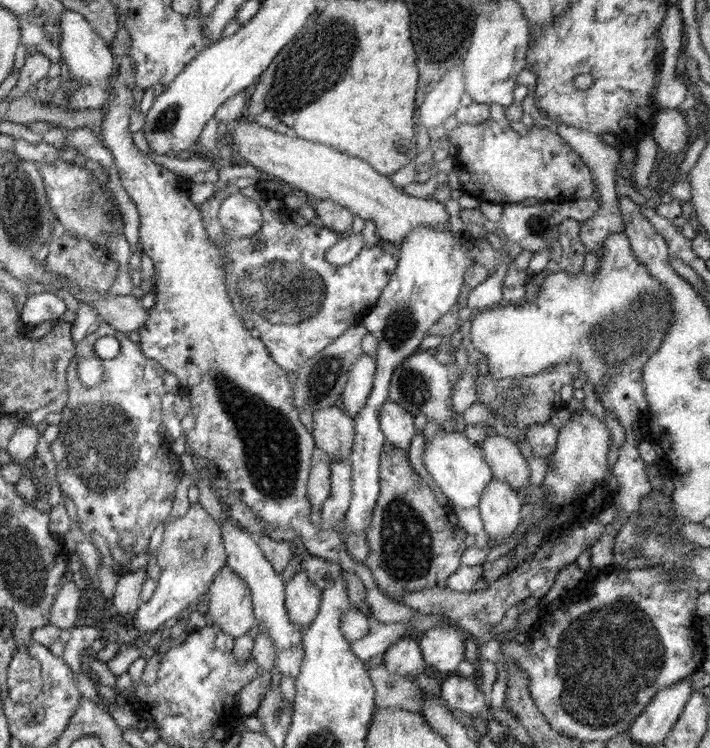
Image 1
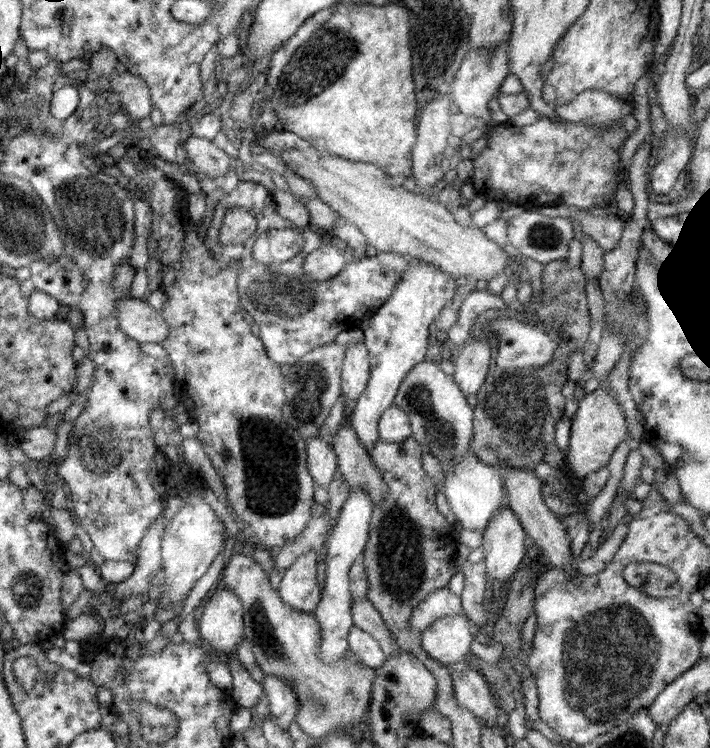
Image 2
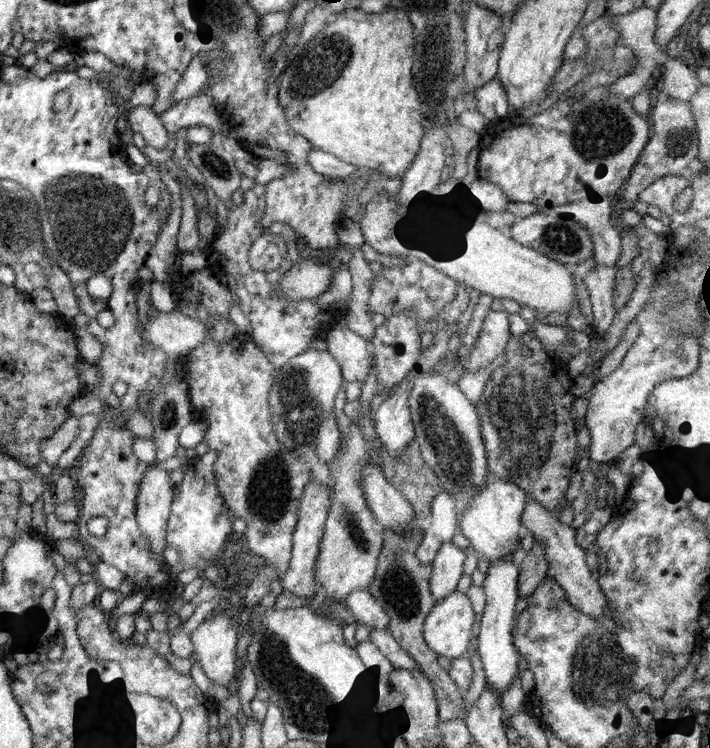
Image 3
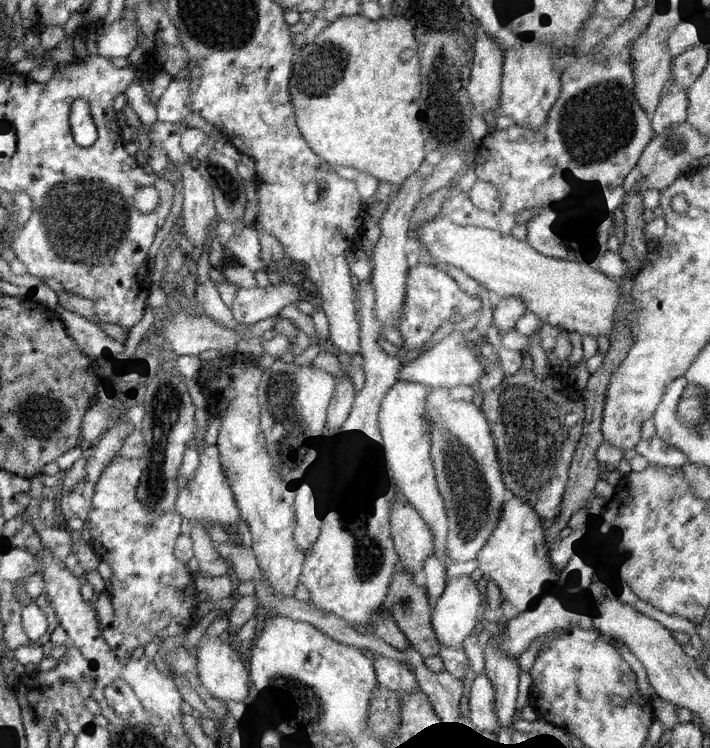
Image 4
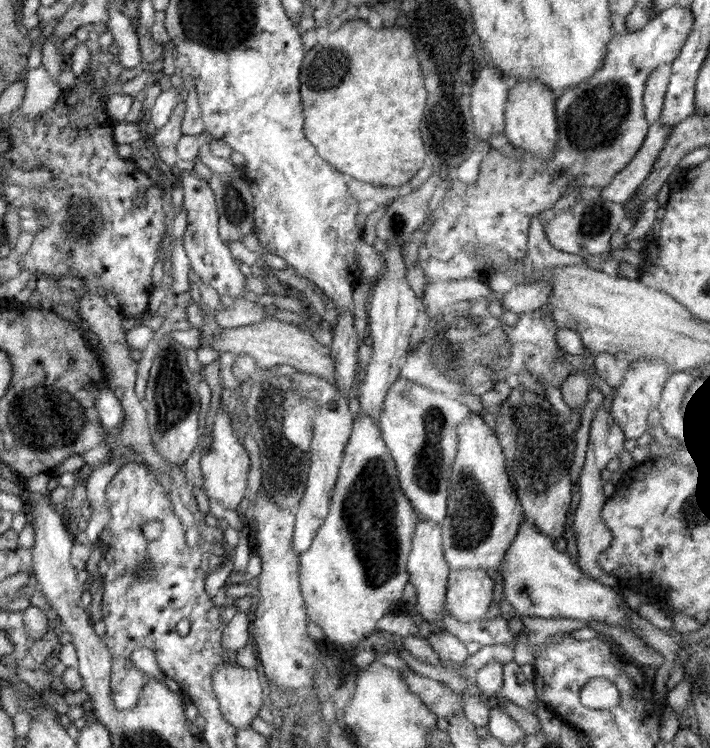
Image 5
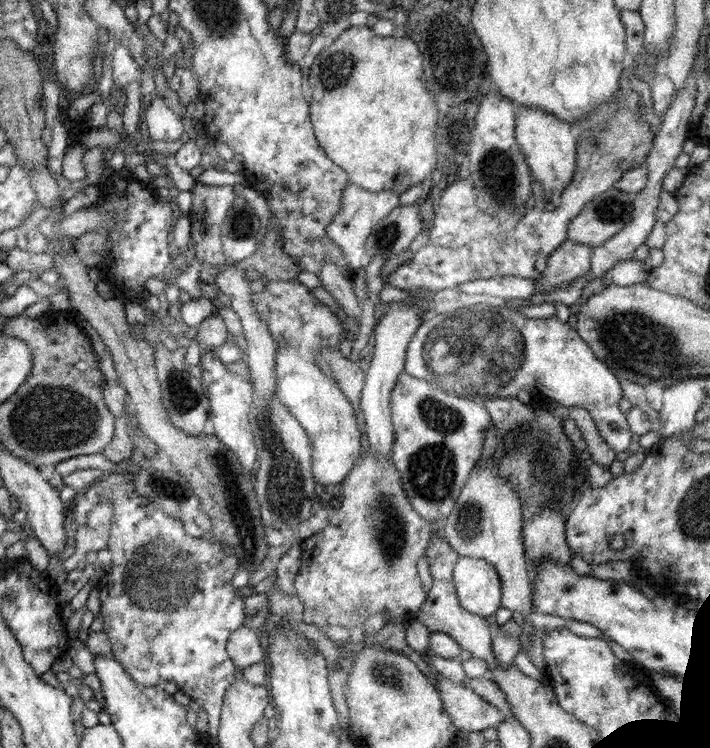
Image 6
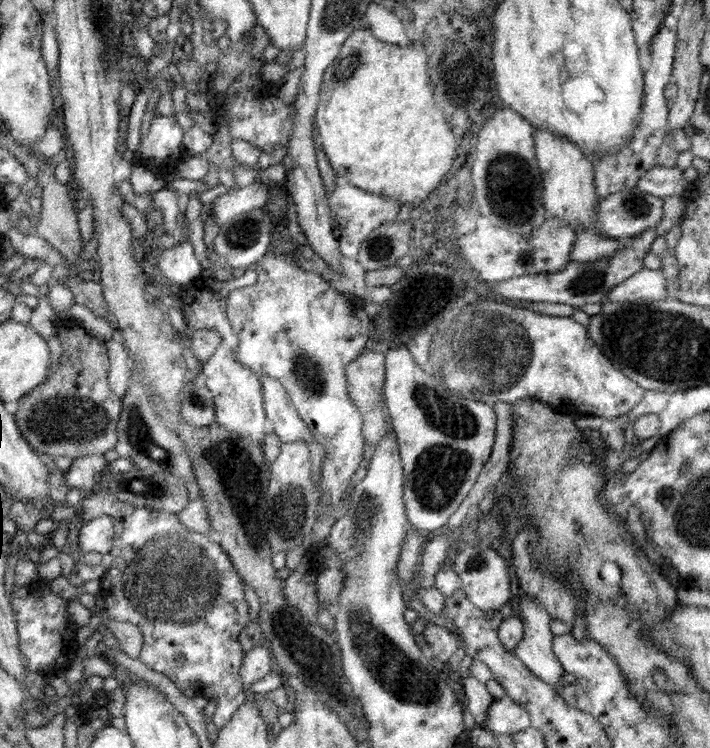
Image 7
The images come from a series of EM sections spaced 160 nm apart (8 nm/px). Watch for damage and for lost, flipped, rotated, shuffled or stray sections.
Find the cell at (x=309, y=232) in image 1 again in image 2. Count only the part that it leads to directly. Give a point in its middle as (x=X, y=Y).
(x=295, y=314)

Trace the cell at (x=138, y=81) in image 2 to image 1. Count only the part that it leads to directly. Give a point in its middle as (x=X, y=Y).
(x=88, y=56)

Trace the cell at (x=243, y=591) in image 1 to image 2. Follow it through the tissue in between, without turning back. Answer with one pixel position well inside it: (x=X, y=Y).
(x=222, y=621)

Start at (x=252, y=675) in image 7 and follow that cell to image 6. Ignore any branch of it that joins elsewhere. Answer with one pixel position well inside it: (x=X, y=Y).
(x=244, y=647)

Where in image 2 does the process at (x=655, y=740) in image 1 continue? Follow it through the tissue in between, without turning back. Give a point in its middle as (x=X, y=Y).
(x=704, y=676)

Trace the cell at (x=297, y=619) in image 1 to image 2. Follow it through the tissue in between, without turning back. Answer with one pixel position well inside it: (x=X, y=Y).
(x=300, y=588)

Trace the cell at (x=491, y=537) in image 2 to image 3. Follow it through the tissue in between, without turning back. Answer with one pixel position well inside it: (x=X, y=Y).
(x=496, y=644)

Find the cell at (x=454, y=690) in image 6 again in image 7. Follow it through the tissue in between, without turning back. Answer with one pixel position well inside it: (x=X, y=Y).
(x=504, y=717)

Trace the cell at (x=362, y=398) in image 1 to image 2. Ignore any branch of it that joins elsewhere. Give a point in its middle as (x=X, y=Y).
(x=355, y=374)

